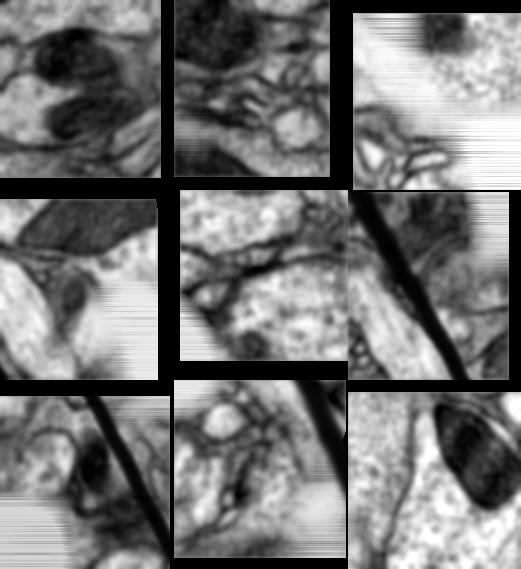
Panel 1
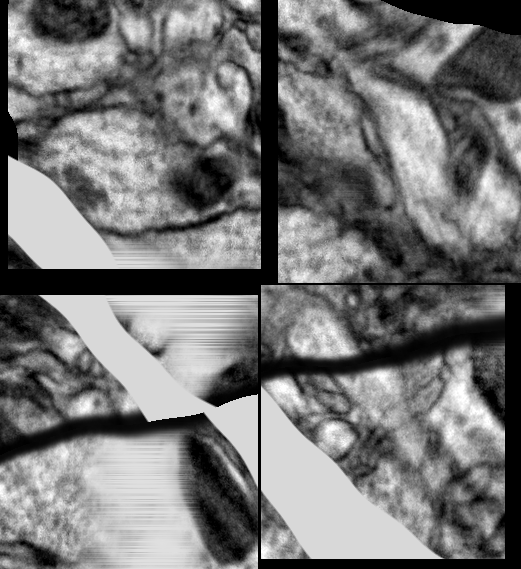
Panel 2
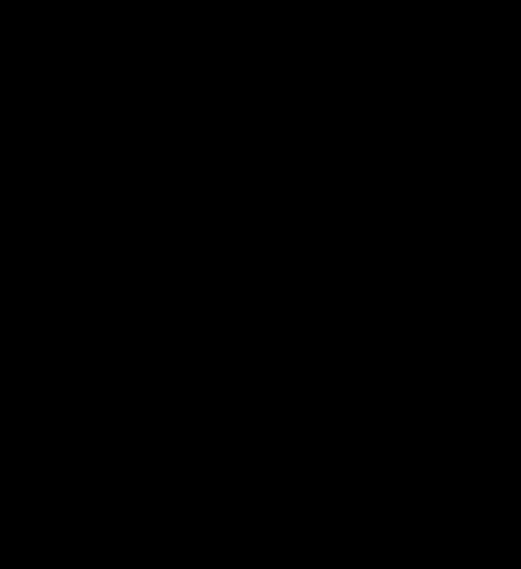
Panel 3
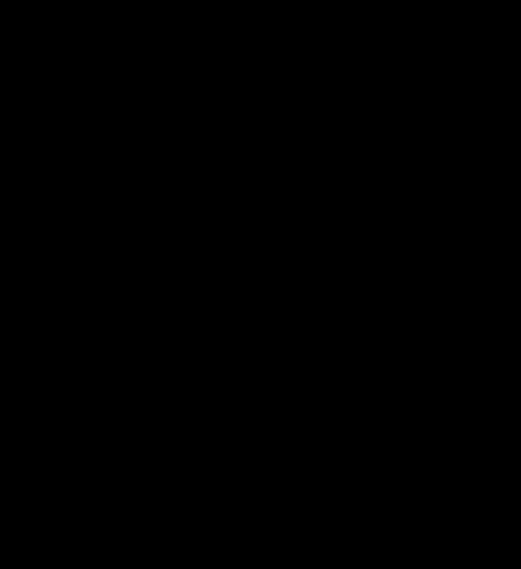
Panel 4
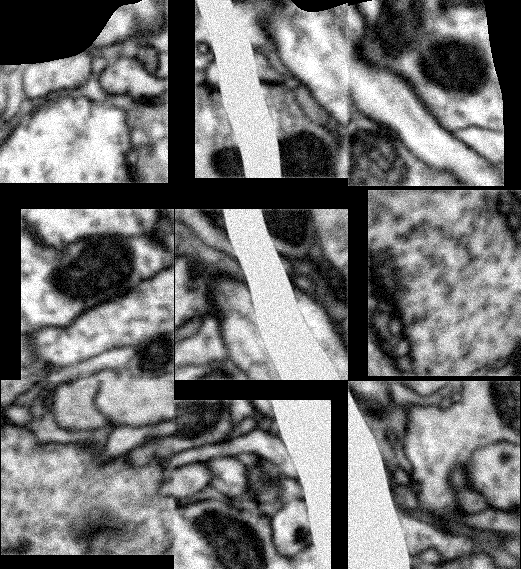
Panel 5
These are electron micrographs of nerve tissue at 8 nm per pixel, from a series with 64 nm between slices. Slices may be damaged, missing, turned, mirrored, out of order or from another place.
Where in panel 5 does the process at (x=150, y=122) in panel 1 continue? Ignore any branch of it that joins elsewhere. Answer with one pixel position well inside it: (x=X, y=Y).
(x=243, y=407)

